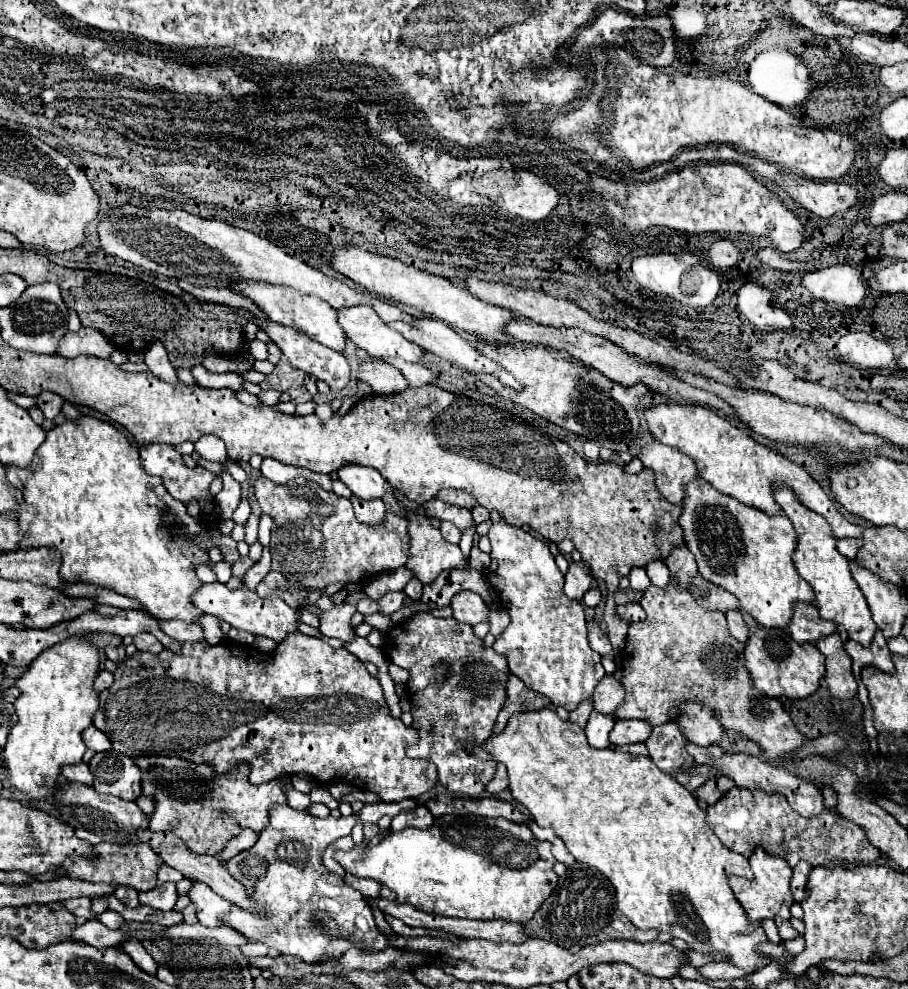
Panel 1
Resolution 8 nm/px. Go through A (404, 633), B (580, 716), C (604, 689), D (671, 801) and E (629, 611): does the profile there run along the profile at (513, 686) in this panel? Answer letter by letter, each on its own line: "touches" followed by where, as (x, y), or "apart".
A: touches (503, 703)
B: apart
C: apart
D: touches (515, 713)
E: apart

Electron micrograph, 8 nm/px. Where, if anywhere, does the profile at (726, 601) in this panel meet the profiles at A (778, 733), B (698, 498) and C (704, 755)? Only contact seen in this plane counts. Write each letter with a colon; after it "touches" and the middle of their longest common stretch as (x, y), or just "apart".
A: touches (701, 605)
B: touches (721, 587)
C: apart

